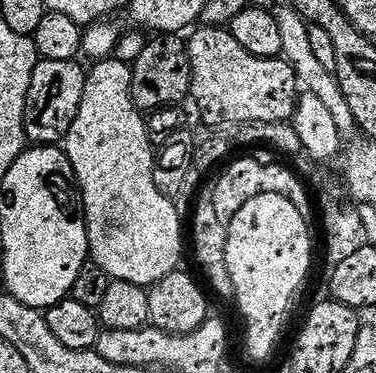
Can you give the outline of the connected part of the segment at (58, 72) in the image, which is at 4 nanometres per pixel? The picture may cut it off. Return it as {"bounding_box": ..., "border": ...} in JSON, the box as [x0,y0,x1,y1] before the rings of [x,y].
{"bounding_box":[25,59,87,146],"border":[[[38,59],[29,91],[29,105],[25,108],[25,134],[30,141],[41,146],[53,146],[58,143],[71,130],[75,118],[79,114],[79,102],[83,102],[83,90],[87,79],[86,69],[77,65],[76,59],[72,60],[42,60]]]}

